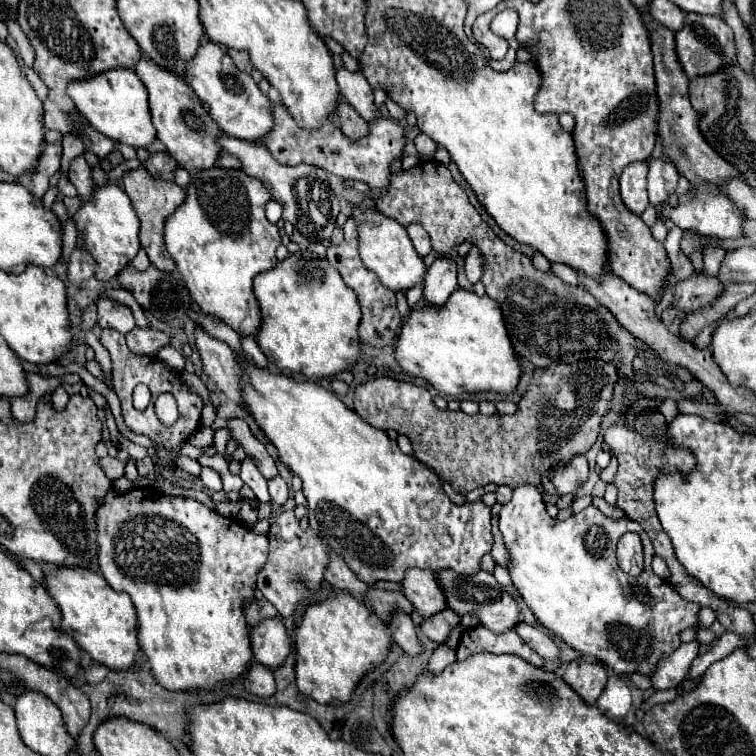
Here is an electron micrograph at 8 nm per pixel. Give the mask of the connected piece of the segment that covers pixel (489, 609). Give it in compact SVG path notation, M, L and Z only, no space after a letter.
M446 569L446 571L438 571L438 579L446 593L448 607L454 609L458 615L464 615L464 613L476 615L476 617L480 617L482 625L494 633L506 633L520 623L518 603L490 573L480 571L474 575L458 575L458 573L452 573Z

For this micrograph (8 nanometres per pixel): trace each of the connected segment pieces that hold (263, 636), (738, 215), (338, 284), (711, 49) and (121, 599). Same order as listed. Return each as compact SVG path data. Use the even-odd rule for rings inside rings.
M278 617L266 619L258 627L254 627L250 639L252 639L254 661L268 669L282 667L292 651L292 639Z
M696 185L698 189L698 197L690 199L688 193L680 197L678 207L670 209L670 219L674 221L674 225L678 225L680 229L690 229L696 227L702 235L714 235L720 239L738 239L744 237L744 213L732 203L728 201L728 197L718 195L714 185Z
M290 253L276 269L254 277L254 295L262 307L262 327L256 341L276 369L322 379L338 375L358 361L356 325L362 319L360 303L326 259Z
M690 13L688 21L684 23L684 29L680 29L676 33L676 53L678 53L678 59L680 59L682 69L688 75L688 79L694 79L700 75L710 75L714 71L722 69L724 65L736 63L734 33L724 21L720 21L716 17L704 17L704 15Z
M58 569L56 575L46 575L46 591L62 609L62 631L72 635L78 645L98 663L110 669L128 669L136 663L138 619L132 599L126 593L114 591L104 577L88 569Z

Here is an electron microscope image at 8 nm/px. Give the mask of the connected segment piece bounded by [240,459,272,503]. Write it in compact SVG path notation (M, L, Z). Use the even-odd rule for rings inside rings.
M244 459L242 461L242 471L240 471L242 481L254 491L256 499L260 503L272 503L270 493L268 493L268 481L260 475L260 471L256 469L256 465L252 463L252 459Z

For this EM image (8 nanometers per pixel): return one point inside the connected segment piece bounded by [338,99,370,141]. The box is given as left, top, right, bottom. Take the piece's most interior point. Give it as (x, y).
(353, 126)

